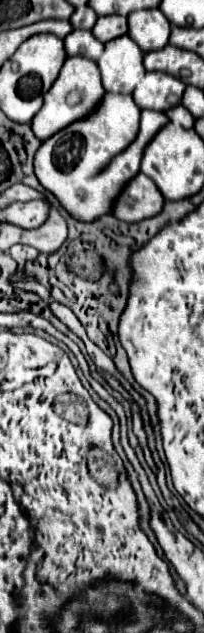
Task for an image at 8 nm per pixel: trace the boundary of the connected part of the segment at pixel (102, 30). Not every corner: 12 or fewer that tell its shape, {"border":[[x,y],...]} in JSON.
{"border":[[101,16],[93,28],[99,42],[127,34],[127,18]]}

